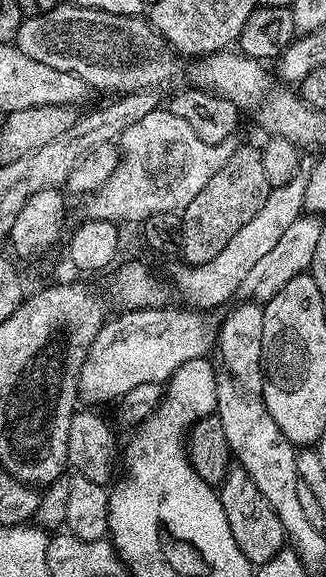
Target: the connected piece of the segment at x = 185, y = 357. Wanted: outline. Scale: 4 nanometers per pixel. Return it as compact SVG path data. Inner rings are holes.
M159 305L156 307L144 307L141 309L126 309L115 317L107 318L106 322L103 323L100 333L96 333L96 341L92 341L92 345L88 349L88 357L84 357L84 365L80 369L80 377L78 378L78 393L83 400L87 399L87 404L98 405L94 403L106 403L111 399L111 401L117 401L121 399L124 393L128 393L128 389L136 389L136 385L148 385L149 383L160 383L165 384L174 374L176 369L180 369L180 365L184 365L184 361L192 361L193 359L201 359L207 354L206 350L211 349L213 343L215 342L216 335L210 327L206 324L206 319L194 309L186 309L190 311L177 311L174 307L166 307L167 305Z

